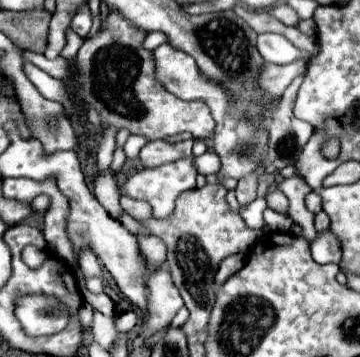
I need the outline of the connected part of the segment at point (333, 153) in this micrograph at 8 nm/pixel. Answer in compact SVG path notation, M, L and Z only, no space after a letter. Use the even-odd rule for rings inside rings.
M328 139L324 145L322 145L322 155L326 159L336 159L340 155L340 143L336 139Z

